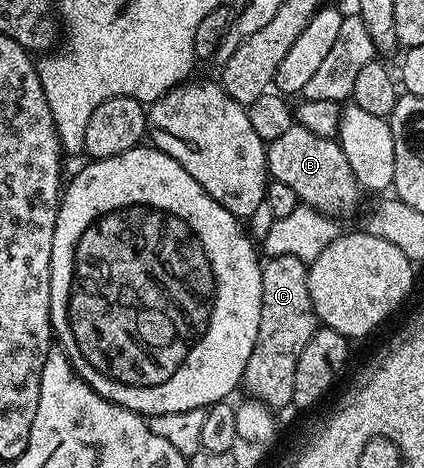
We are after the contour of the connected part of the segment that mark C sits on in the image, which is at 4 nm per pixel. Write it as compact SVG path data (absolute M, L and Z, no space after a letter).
M272 256L262 265L261 326L241 384L244 389L247 387L246 395L250 399L259 400L272 410L279 410L282 404L291 404L297 358L301 358L305 342L309 342L317 327L313 302L309 298L307 269L305 261L292 256Z

